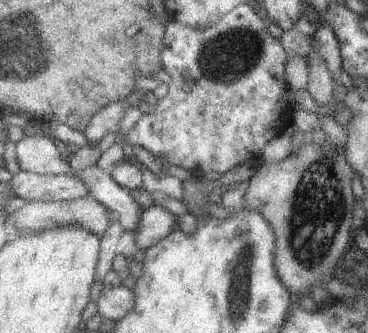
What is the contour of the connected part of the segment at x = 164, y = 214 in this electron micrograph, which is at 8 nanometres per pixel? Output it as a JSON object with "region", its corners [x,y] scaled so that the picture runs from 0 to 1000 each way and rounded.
{"region":[[[421,613],[383,634],[383,652],[378,652],[367,688],[356,694],[356,718],[361,718],[367,742],[391,751],[427,730],[448,706],[459,706],[481,676],[476,655],[478,649],[448,625]]]}

